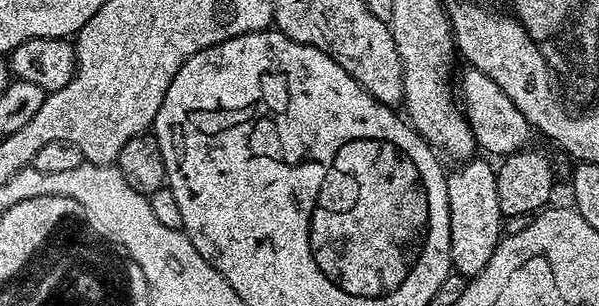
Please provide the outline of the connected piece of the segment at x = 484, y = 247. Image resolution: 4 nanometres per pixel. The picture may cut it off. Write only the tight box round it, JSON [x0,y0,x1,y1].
[446,157,503,277]

